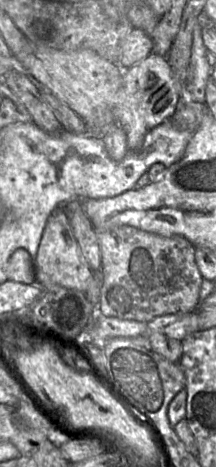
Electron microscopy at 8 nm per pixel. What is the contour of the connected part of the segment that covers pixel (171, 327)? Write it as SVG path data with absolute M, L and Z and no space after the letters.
M199 308L185 314L166 314L147 323L148 334L161 333L169 338L184 340L199 332Z

